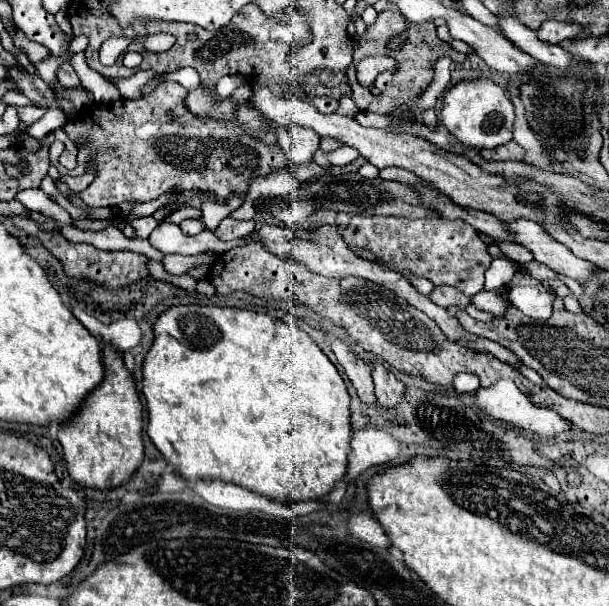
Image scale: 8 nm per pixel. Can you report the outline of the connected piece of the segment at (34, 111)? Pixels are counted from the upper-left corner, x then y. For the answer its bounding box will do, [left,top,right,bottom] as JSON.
[17,106,47,124]

